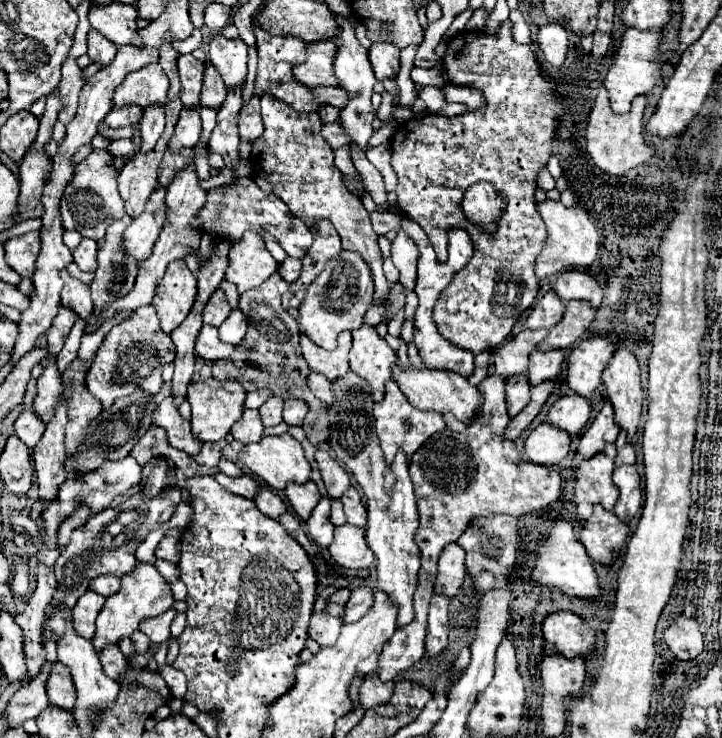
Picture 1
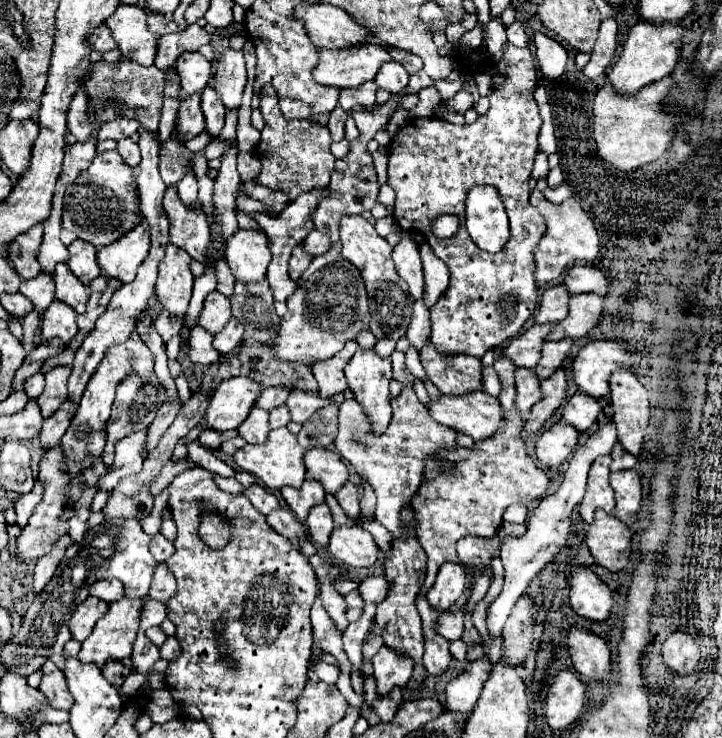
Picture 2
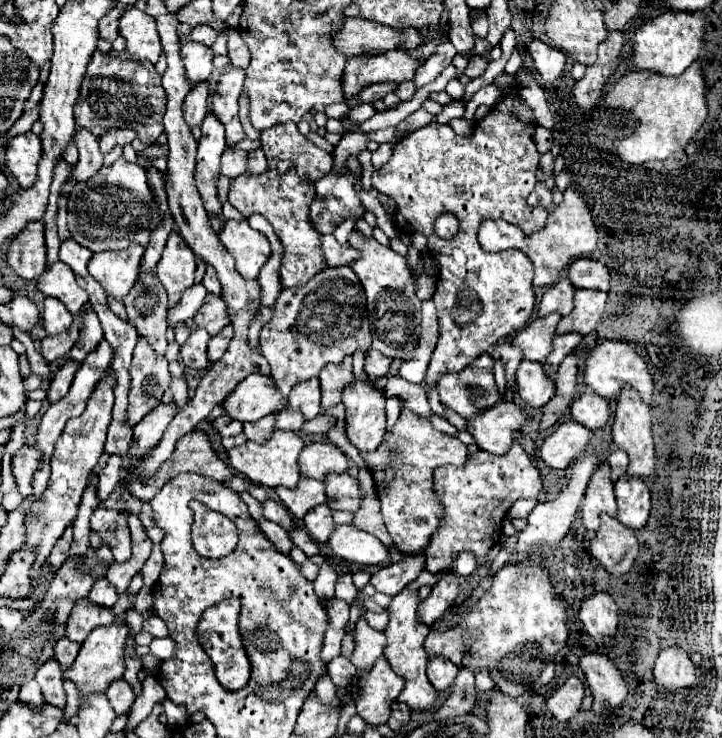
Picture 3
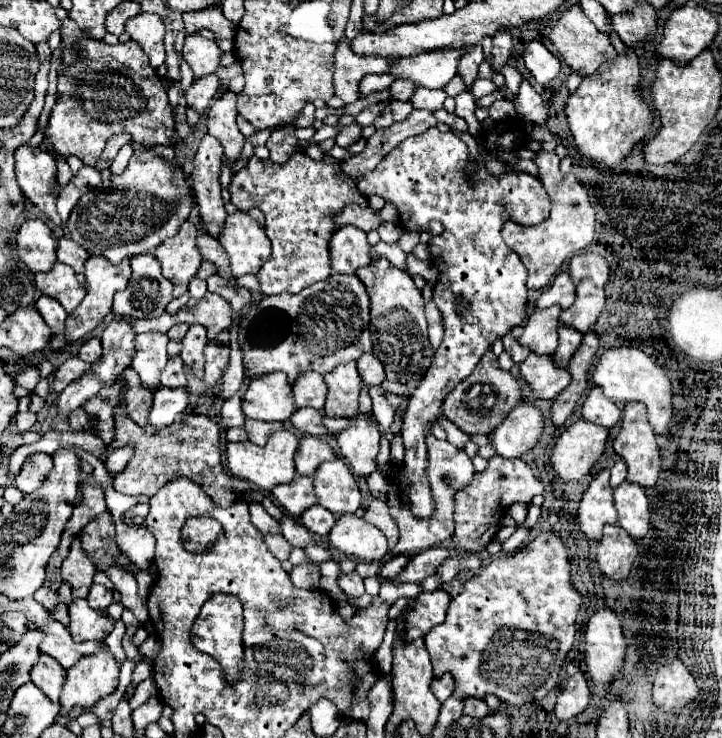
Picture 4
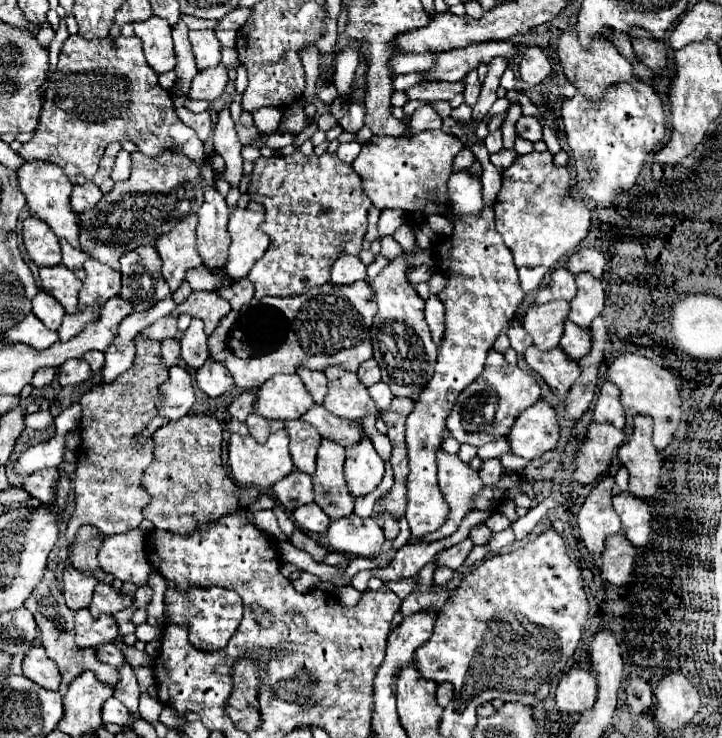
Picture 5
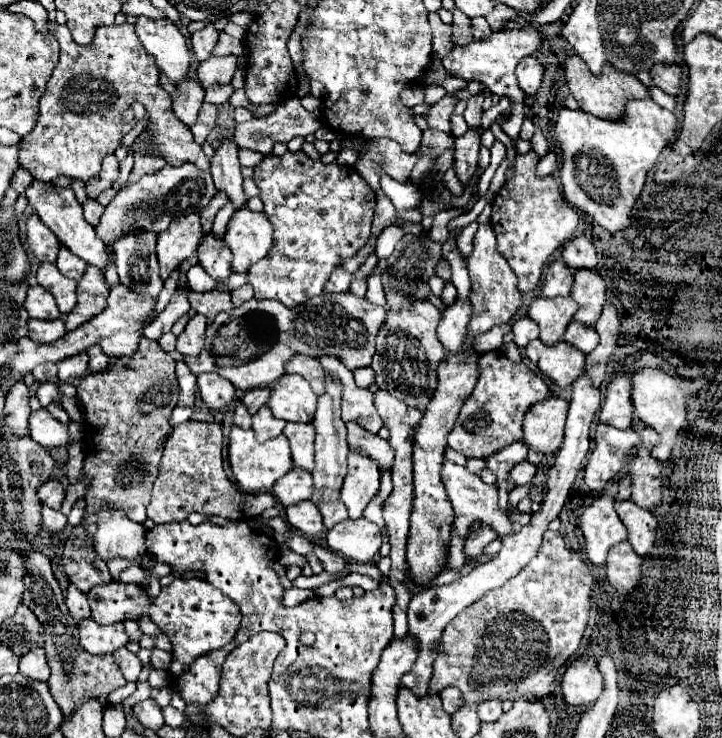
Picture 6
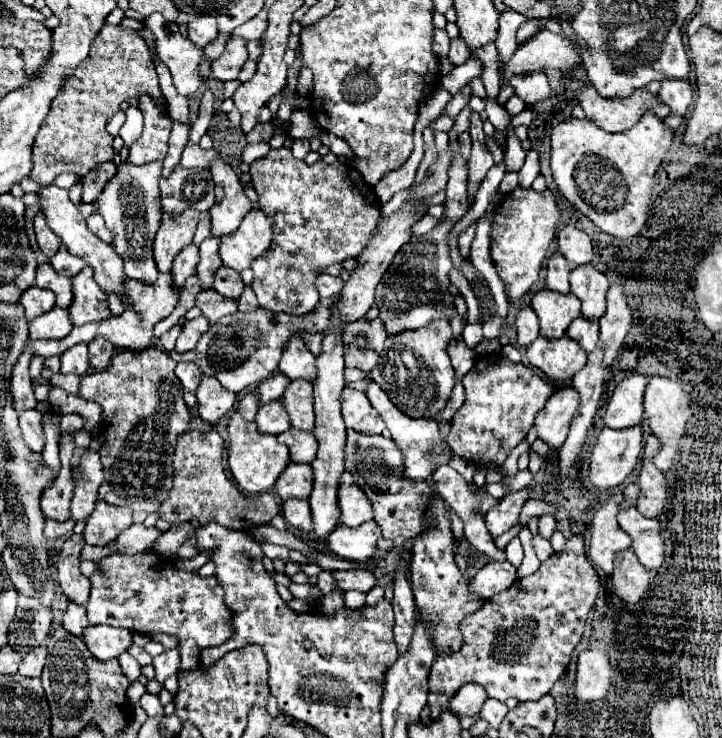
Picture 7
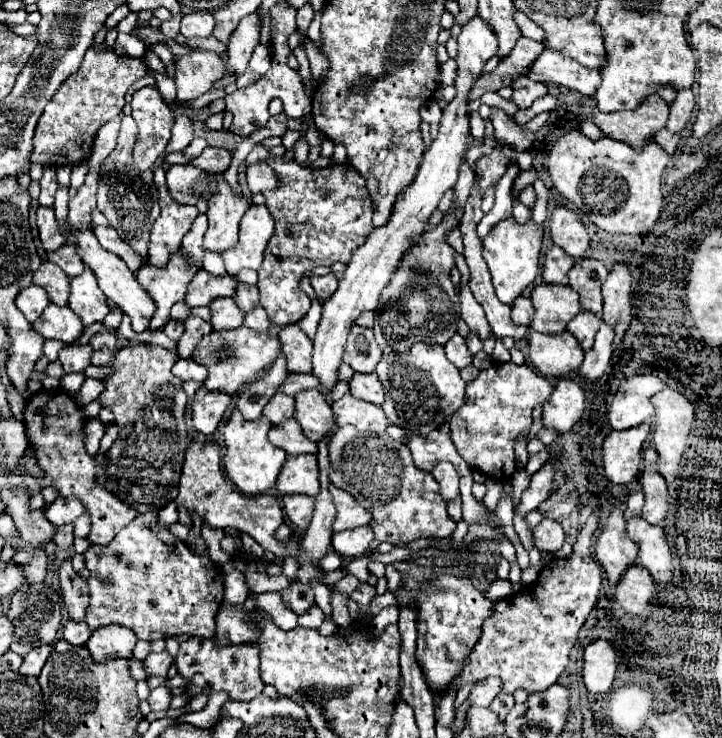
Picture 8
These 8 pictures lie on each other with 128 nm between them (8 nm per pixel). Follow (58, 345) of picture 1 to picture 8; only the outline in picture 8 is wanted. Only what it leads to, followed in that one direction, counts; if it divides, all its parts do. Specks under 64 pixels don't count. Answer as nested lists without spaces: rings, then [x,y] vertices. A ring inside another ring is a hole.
[[[30,284],[26,288],[22,288],[16,296],[16,306],[20,308],[20,312],[26,316],[28,322],[36,322],[38,316],[42,314],[42,310],[50,304],[50,300],[46,298],[46,290],[42,290],[36,284]]]

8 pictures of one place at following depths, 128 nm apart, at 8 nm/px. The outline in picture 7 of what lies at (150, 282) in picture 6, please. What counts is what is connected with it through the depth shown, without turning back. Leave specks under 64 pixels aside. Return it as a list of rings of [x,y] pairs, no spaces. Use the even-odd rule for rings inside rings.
[[[128,160],[118,164],[116,176],[110,178],[108,186],[98,196],[98,212],[102,214],[106,228],[114,234],[116,252],[132,252],[132,250],[152,250],[154,234],[160,226],[162,206],[160,206],[160,190],[158,180],[162,172],[162,162],[152,162],[144,166],[134,166]],[[152,252],[138,254],[138,256],[128,254],[128,258],[124,258],[124,262],[126,262],[126,276],[128,278],[136,278],[146,284],[150,284],[158,278],[158,268],[154,266]]]

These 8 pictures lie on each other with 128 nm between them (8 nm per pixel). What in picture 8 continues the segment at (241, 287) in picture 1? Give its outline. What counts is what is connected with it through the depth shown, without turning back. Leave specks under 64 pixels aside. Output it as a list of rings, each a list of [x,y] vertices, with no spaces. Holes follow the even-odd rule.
[[[252,204],[240,222],[240,242],[234,250],[222,254],[226,262],[226,272],[236,276],[242,268],[258,270],[262,266],[264,250],[274,234],[274,220],[266,206]]]

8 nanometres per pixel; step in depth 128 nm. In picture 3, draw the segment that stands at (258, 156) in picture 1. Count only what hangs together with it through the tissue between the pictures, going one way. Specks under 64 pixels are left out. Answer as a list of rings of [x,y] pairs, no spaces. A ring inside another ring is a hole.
[[[294,122],[272,126],[264,130],[260,138],[262,150],[268,158],[268,168],[272,170],[284,172],[294,166],[298,174],[318,180],[326,176],[326,170],[332,166],[332,156],[302,136]],[[354,230],[350,234],[350,244],[356,250],[362,250],[362,258],[354,262],[352,270],[356,272],[364,292],[368,296],[368,314],[372,326],[372,348],[384,352],[386,358],[400,358],[404,362],[412,360],[412,350],[404,350],[406,346],[416,348],[420,338],[420,298],[416,296],[416,280],[408,270],[406,258],[396,254],[394,250],[378,244],[374,238],[358,236]]]

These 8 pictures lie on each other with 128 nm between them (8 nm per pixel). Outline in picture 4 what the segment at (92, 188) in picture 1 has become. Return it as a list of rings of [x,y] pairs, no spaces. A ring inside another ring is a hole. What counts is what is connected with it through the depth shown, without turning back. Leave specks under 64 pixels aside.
[[[152,148],[134,152],[122,176],[112,176],[110,192],[90,190],[74,206],[66,226],[70,238],[90,254],[104,256],[112,264],[124,258],[152,252],[162,240],[174,236],[196,206],[190,176],[176,160],[166,160]]]

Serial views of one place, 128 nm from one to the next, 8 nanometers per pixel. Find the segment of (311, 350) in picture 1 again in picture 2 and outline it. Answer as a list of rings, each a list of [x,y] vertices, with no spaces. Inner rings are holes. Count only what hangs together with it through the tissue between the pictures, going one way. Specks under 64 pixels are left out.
[[[350,340],[346,342],[344,350],[338,352],[334,358],[328,358],[326,362],[318,362],[318,366],[314,366],[312,374],[318,382],[320,398],[324,400],[332,398],[334,394],[342,394],[348,388],[346,378],[344,378],[344,366],[350,362],[356,350],[358,350],[356,340]]]

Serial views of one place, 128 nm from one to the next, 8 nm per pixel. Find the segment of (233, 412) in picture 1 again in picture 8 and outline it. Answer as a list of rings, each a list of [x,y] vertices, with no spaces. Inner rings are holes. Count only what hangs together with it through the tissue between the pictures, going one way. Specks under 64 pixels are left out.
[[[304,390],[296,396],[294,418],[300,422],[304,434],[312,442],[324,440],[336,426],[336,416],[332,406],[318,390]]]

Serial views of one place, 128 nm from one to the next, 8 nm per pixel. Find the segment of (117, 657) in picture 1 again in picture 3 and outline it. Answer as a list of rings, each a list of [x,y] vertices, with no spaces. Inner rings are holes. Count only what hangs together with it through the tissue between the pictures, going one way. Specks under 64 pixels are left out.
[[[118,680],[114,682],[114,686],[110,686],[110,690],[106,690],[106,698],[114,708],[116,716],[122,716],[122,714],[128,714],[132,702],[136,700],[136,694],[126,680]]]

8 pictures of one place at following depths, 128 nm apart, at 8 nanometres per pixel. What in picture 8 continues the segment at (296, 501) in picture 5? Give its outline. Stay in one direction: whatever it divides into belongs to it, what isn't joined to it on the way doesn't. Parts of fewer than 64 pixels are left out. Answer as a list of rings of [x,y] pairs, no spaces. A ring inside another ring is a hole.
[[[298,454],[298,456],[288,456],[278,482],[276,490],[280,494],[308,494],[308,496],[318,496],[320,492],[320,470],[318,470],[318,460],[316,454]]]

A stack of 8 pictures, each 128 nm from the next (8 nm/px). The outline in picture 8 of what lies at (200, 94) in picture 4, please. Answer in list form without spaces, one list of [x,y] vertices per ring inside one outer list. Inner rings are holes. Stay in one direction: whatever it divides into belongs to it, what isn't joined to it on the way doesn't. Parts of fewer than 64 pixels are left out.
[[[252,12],[250,16],[240,20],[238,28],[230,36],[226,62],[232,72],[242,74],[248,68],[248,60],[254,48],[258,46],[258,42],[260,42],[260,18],[258,18],[258,12]]]

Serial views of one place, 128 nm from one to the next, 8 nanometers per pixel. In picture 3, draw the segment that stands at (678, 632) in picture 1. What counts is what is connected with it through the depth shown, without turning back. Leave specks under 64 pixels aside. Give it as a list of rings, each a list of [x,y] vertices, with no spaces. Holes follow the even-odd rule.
[[[680,648],[662,650],[654,664],[654,682],[666,692],[692,688],[696,682],[696,668],[688,654]]]

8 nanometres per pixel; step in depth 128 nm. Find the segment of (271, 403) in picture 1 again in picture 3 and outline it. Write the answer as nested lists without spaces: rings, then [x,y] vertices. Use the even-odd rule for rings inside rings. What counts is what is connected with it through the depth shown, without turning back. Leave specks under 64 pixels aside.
[[[286,408],[282,410],[282,414],[276,416],[276,428],[282,428],[282,430],[292,430],[292,432],[298,432],[304,424],[304,416],[294,410],[294,408]]]

